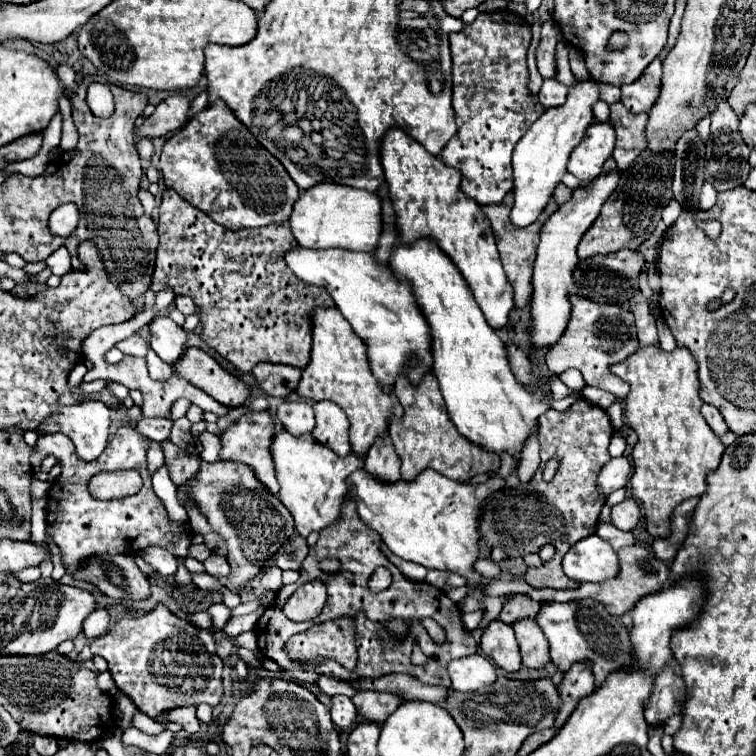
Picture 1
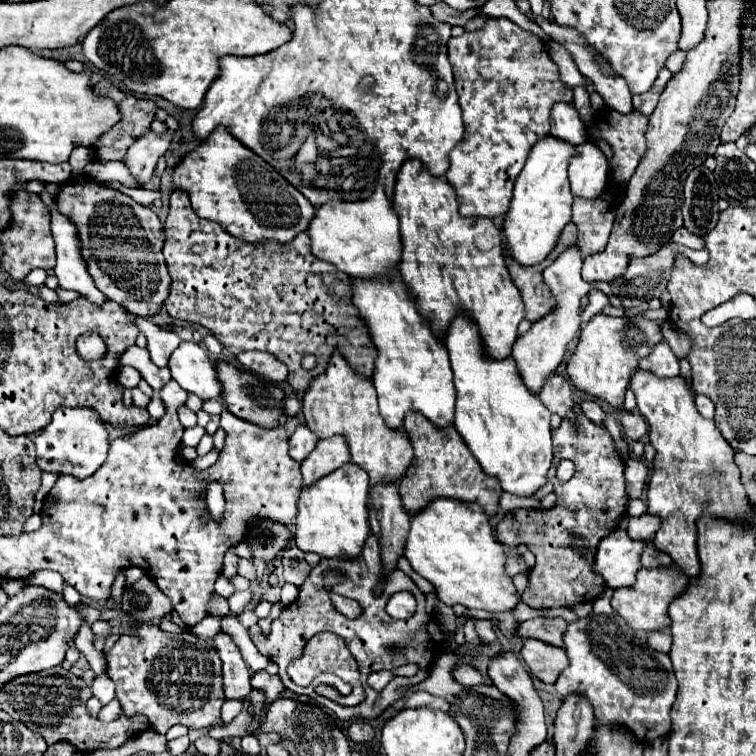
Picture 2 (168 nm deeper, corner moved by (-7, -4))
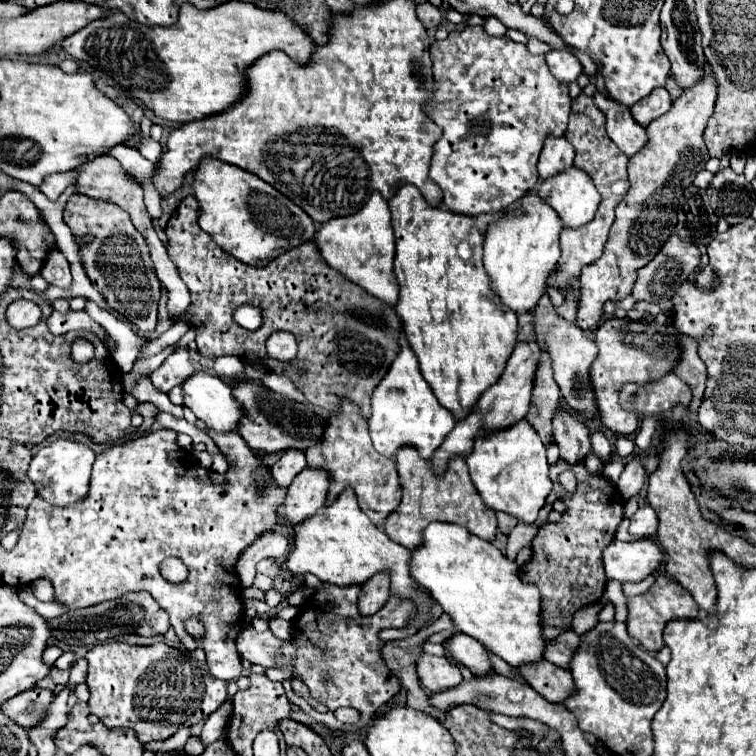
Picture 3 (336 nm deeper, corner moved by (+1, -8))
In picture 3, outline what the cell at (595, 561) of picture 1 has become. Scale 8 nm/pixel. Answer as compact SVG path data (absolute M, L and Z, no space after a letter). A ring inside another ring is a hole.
M614 539L604 549L602 561L604 561L604 571L606 571L606 579L608 581L638 583L646 575L650 575L654 569L658 569L658 565L662 563L662 549L654 541L650 541L650 539L638 539L638 541L628 541L628 543Z

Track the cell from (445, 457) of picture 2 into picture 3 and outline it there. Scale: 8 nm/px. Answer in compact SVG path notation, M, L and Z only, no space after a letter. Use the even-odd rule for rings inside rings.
M400 447L400 451L396 453L396 465L402 483L402 501L398 509L388 515L384 529L392 541L412 551L422 543L422 529L436 519L458 523L486 541L494 539L498 529L496 515L490 507L484 507L482 497L470 481L468 465L462 457L450 457L446 471L436 473L432 467L432 459L422 459L418 451L414 451L414 447Z

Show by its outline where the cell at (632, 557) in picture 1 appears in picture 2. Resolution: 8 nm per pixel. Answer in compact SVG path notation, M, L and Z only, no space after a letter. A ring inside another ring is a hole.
M642 567L638 571L636 583L632 587L620 587L614 589L612 593L612 607L618 615L626 619L626 623L634 631L664 631L668 627L668 607L670 603L686 591L690 583L690 577L686 577L680 569L676 567L656 567L656 569L646 569Z

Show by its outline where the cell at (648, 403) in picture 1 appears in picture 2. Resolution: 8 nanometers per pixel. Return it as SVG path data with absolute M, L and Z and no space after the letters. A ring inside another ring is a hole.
M636 371L632 375L630 387L636 395L640 415L650 425L650 443L656 447L654 469L652 469L652 477L648 483L648 511L654 515L660 515L662 527L658 529L654 537L654 545L660 551L668 553L672 561L688 577L696 579L700 577L700 559L698 559L698 547L696 547L696 521L704 513L702 505L708 503L710 515L716 519L726 519L730 523L752 521L750 503L740 483L738 465L734 463L734 449L726 443L726 439L722 439L718 427L710 419L704 419L698 413L694 405L694 395L686 387L686 381L682 377L680 379L654 379L652 375L646 375L646 371Z

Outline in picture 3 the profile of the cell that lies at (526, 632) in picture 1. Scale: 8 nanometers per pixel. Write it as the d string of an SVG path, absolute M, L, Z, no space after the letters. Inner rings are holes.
M546 659L524 665L518 669L518 673L550 703L562 703L562 699L566 699L574 691L574 679L570 671L554 667L554 663Z

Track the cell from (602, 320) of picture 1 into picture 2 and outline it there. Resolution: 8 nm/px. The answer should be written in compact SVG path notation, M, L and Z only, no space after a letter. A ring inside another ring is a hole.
M600 313L582 327L580 343L568 363L568 375L572 385L612 405L620 413L618 421L624 427L624 435L632 441L640 439L646 433L646 421L642 415L634 415L624 409L624 391L630 383L632 371L636 371L638 367L638 361L642 357L648 357L662 339L664 339L662 329L656 321L638 317L638 323L636 323L628 317L606 317Z

